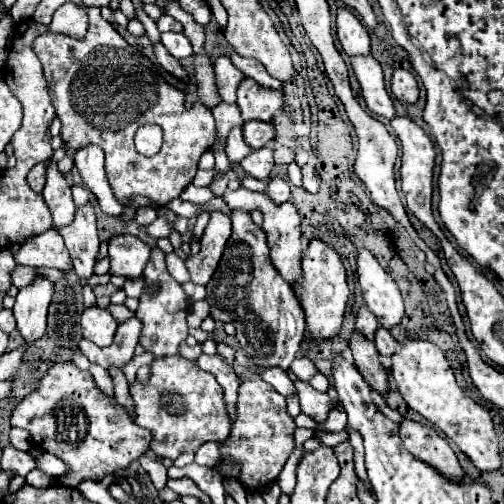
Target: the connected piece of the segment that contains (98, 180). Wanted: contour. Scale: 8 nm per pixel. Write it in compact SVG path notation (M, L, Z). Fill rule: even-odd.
M89 144L87 148L81 148L75 152L75 166L85 182L85 186L97 196L99 206L105 214L119 216L125 212L125 206L113 196L113 190L107 182L105 168L103 168L103 152L101 148Z

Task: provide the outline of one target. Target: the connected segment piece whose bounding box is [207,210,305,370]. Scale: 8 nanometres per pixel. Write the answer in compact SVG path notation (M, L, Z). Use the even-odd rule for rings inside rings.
M233 210L231 220L233 220L233 234L227 242L227 248L223 252L217 272L213 274L211 282L207 284L207 302L211 306L211 316L215 320L231 322L237 328L237 340L257 368L277 366L277 368L287 370L299 352L301 336L305 332L303 310L293 294L293 288L289 288L289 284L281 278L281 274L277 272L277 268L271 262L269 248L267 248L267 236L265 236L263 228L255 226L255 222L251 220L251 214L245 210Z

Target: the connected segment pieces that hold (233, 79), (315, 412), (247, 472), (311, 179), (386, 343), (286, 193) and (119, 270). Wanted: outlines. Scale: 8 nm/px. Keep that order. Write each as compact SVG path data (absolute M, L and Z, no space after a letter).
M219 56L213 62L213 68L215 68L217 88L219 88L221 98L225 102L235 102L237 100L237 86L243 80L243 72L233 66L229 56Z
M295 380L295 388L299 394L299 402L301 402L301 410L303 414L311 416L315 422L325 422L329 412L339 404L339 400L333 400L327 392L317 392L311 384Z
M261 378L245 380L239 386L237 422L231 428L231 436L221 444L221 456L229 456L241 464L239 482L247 490L263 490L277 480L287 458L291 456L295 448L293 430L295 422L287 414L285 398Z
M307 164L307 166L301 168L301 172L303 172L303 188L307 192L311 192L311 194L317 194L319 192L319 186L321 186L321 178L319 178L317 170Z
M379 328L377 334L375 334L375 338L373 338L373 342L375 342L375 346L377 346L377 350L379 350L381 356L393 356L393 354L395 354L397 342L395 342L395 338L391 336L389 330Z
M275 176L275 178L271 178L269 184L267 184L267 194L269 194L269 198L271 198L275 204L283 204L283 202L287 202L287 200L291 198L291 186L289 186L287 180Z
M131 234L109 238L109 274L123 278L139 278L149 260L151 248Z

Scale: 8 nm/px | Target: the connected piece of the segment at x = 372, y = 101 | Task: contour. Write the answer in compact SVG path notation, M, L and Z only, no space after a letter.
M353 56L351 66L361 84L361 94L363 94L367 108L377 116L393 120L395 106L393 106L393 98L385 90L383 70L379 62L373 56Z

